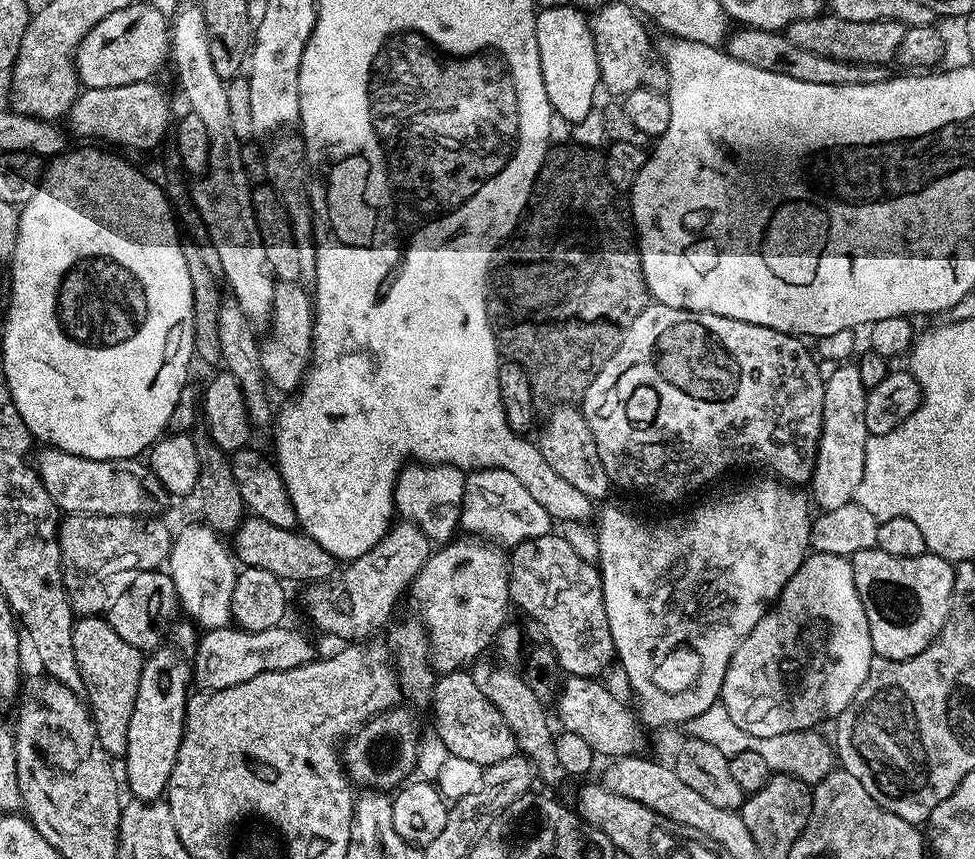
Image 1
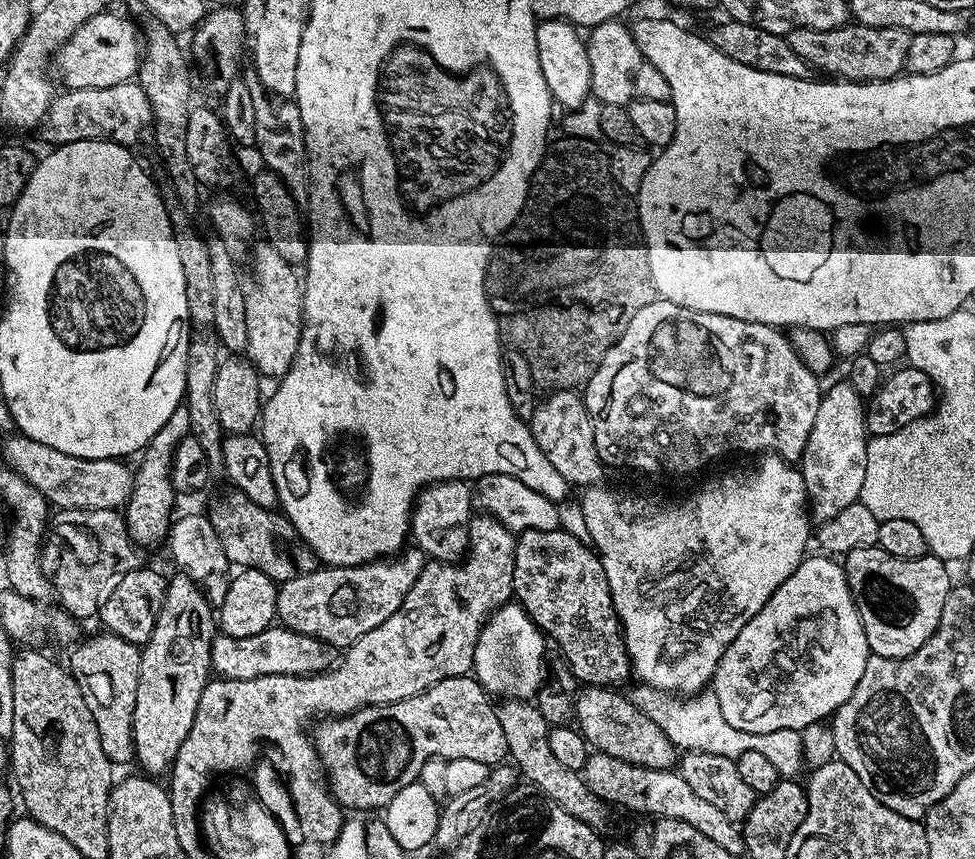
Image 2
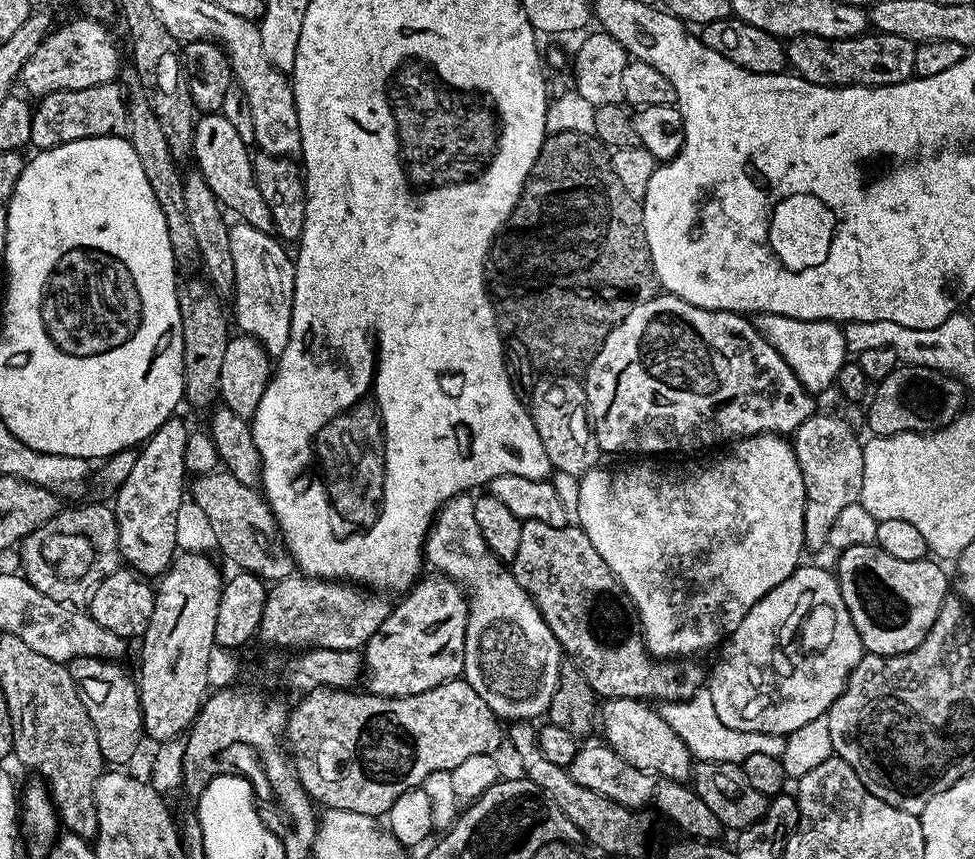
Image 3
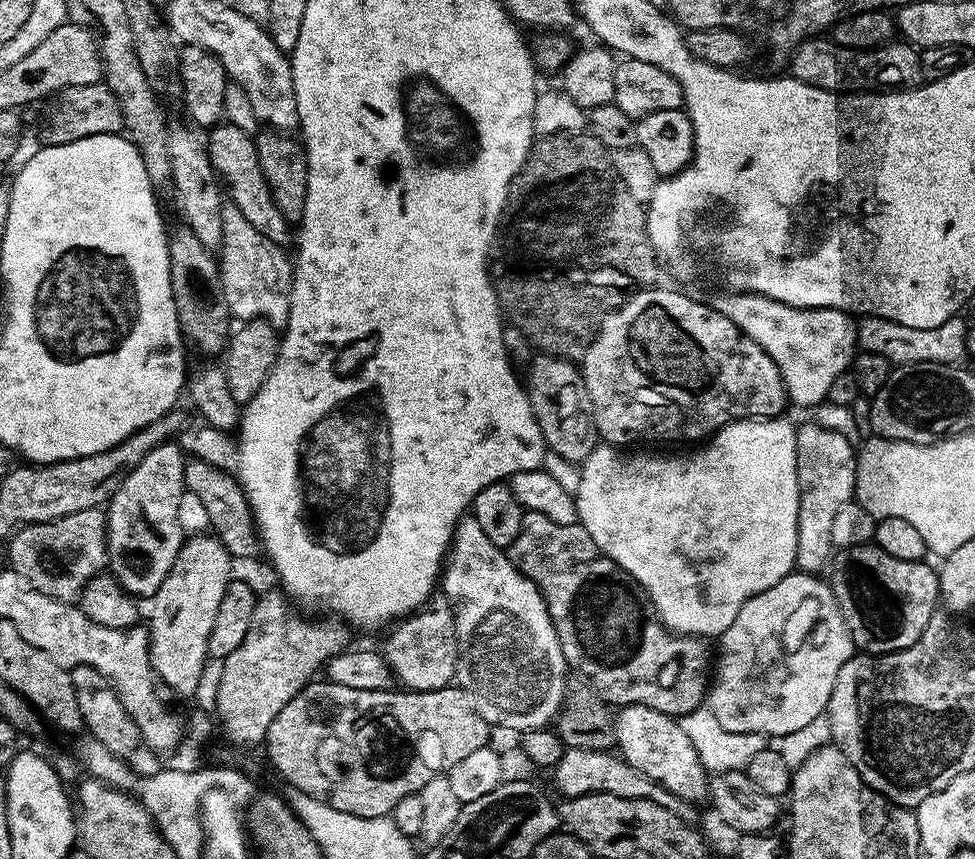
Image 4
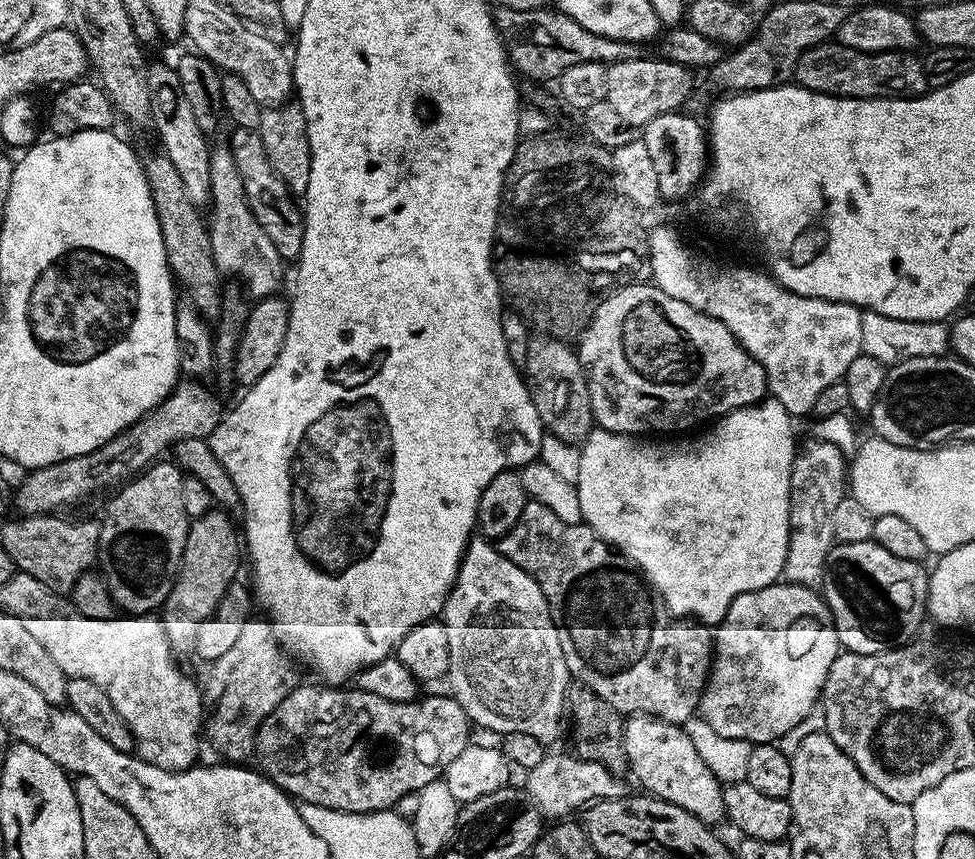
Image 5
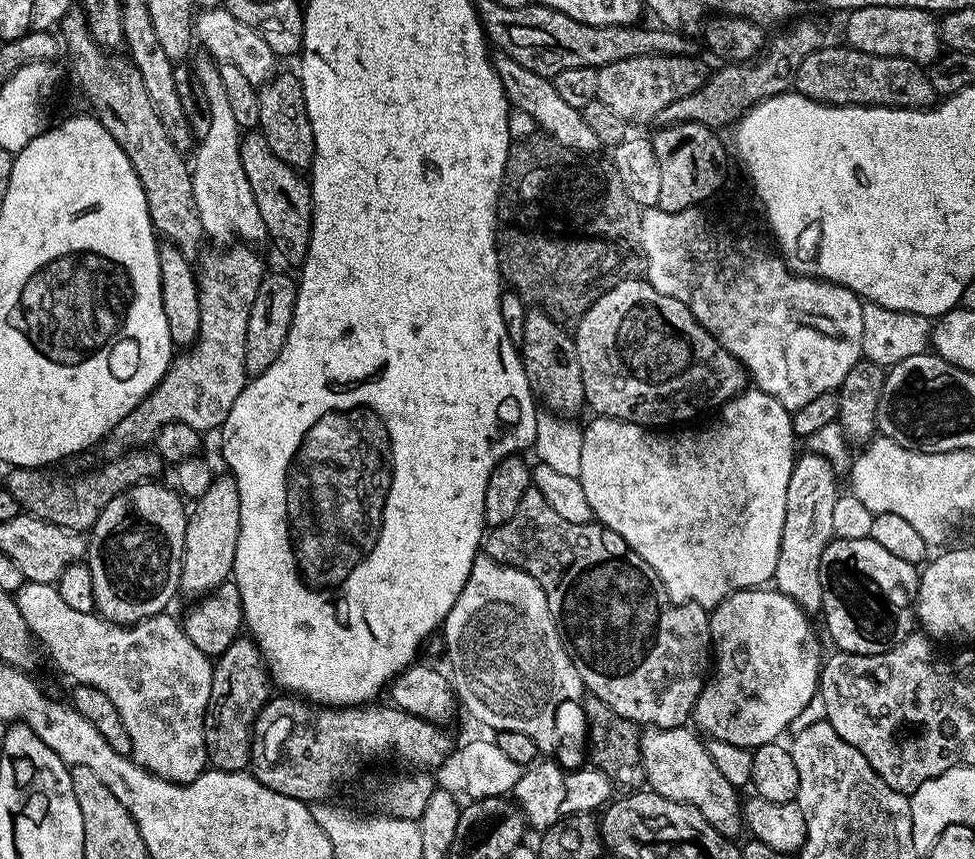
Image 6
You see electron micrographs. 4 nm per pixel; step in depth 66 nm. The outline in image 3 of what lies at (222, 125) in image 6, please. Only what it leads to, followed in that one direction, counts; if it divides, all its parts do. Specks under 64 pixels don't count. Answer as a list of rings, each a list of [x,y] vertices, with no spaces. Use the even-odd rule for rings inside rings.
[[[243,222],[233,223],[230,227],[230,250],[232,251],[234,257],[234,282],[236,283],[234,289],[234,295],[231,297],[230,303],[232,303],[232,308],[236,311],[236,320],[234,316],[234,324],[236,324],[241,333],[246,336],[252,336],[256,341],[258,341],[261,346],[268,352],[269,357],[278,358],[282,354],[282,350],[286,350],[286,342],[290,342],[290,322],[292,321],[292,303],[294,302],[294,278],[296,277],[296,266],[293,257],[288,256],[288,252],[284,248],[285,245],[281,243],[275,235],[263,232],[262,230],[254,230],[254,226],[245,224]]]

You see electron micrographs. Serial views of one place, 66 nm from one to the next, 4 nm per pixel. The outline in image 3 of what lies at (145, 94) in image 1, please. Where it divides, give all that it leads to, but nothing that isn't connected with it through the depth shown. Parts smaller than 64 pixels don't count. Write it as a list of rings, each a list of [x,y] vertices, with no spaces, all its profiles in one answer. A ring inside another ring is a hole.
[[[116,82],[83,90],[54,91],[41,97],[33,109],[31,145],[38,150],[90,137],[124,136],[128,129],[125,89]]]

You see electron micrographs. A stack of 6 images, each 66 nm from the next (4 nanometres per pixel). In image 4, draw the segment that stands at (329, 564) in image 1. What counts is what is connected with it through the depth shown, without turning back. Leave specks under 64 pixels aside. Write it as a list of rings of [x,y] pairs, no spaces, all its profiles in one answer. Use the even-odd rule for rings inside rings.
[[[189,459],[184,465],[185,489],[194,494],[206,505],[206,514],[210,517],[209,529],[219,537],[226,550],[234,558],[252,556],[261,551],[262,545],[258,535],[256,521],[252,519],[252,508],[248,505],[246,494],[231,472],[215,468],[204,460]]]

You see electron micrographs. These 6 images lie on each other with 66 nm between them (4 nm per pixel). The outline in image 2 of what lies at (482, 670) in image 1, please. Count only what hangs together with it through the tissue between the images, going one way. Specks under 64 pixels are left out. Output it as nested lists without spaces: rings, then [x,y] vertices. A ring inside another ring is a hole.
[[[504,700],[496,704],[498,722],[502,722],[502,734],[506,734],[506,746],[511,763],[518,769],[519,775],[533,788],[537,788],[546,798],[558,802],[566,814],[574,814],[586,826],[604,830],[608,824],[609,805],[588,788],[583,775],[574,770],[566,770],[550,750],[548,737],[549,724],[536,709],[535,703],[526,700]]]

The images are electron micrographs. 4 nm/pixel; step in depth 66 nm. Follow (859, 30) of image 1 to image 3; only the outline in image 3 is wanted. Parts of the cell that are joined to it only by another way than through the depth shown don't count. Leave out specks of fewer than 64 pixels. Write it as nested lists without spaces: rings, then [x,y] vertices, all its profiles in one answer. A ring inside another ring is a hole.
[[[869,31],[849,40],[831,40],[821,36],[794,36],[787,41],[791,71],[806,82],[827,88],[881,88],[901,84],[916,76],[916,45],[898,34]]]

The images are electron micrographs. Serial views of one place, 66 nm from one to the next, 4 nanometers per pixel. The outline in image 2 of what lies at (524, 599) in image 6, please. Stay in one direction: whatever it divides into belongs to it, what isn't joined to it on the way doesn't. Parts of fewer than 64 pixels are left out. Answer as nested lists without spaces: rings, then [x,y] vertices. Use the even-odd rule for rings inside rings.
[[[443,480],[441,484],[430,484],[420,489],[412,510],[410,536],[415,547],[424,551],[432,560],[456,562],[468,551],[468,521],[474,515],[474,492],[467,480]],[[519,603],[504,604],[488,617],[486,623],[480,625],[472,659],[474,679],[484,687],[489,697],[531,701],[546,684],[544,644],[546,637],[529,618],[528,612]]]

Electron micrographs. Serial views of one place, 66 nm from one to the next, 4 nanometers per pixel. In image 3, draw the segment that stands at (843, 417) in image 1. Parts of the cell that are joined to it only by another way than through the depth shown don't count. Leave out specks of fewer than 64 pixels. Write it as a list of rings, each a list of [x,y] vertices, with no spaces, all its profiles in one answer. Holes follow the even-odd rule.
[[[813,414],[810,418],[806,418],[806,422],[802,422],[802,426],[798,426],[794,435],[790,440],[793,450],[796,452],[798,458],[798,466],[802,470],[802,482],[804,483],[804,546],[805,549],[824,548],[828,543],[828,535],[834,526],[834,521],[838,519],[838,513],[848,504],[854,504],[859,501],[862,494],[862,458],[864,457],[864,446],[861,437],[856,437],[856,432],[843,420],[840,416],[820,416],[820,414]]]

